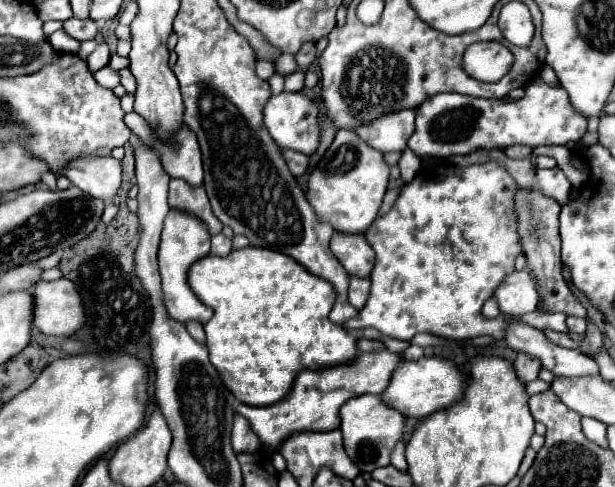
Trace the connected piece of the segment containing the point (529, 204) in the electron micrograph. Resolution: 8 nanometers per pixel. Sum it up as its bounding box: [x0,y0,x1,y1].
[514,187,586,317]

